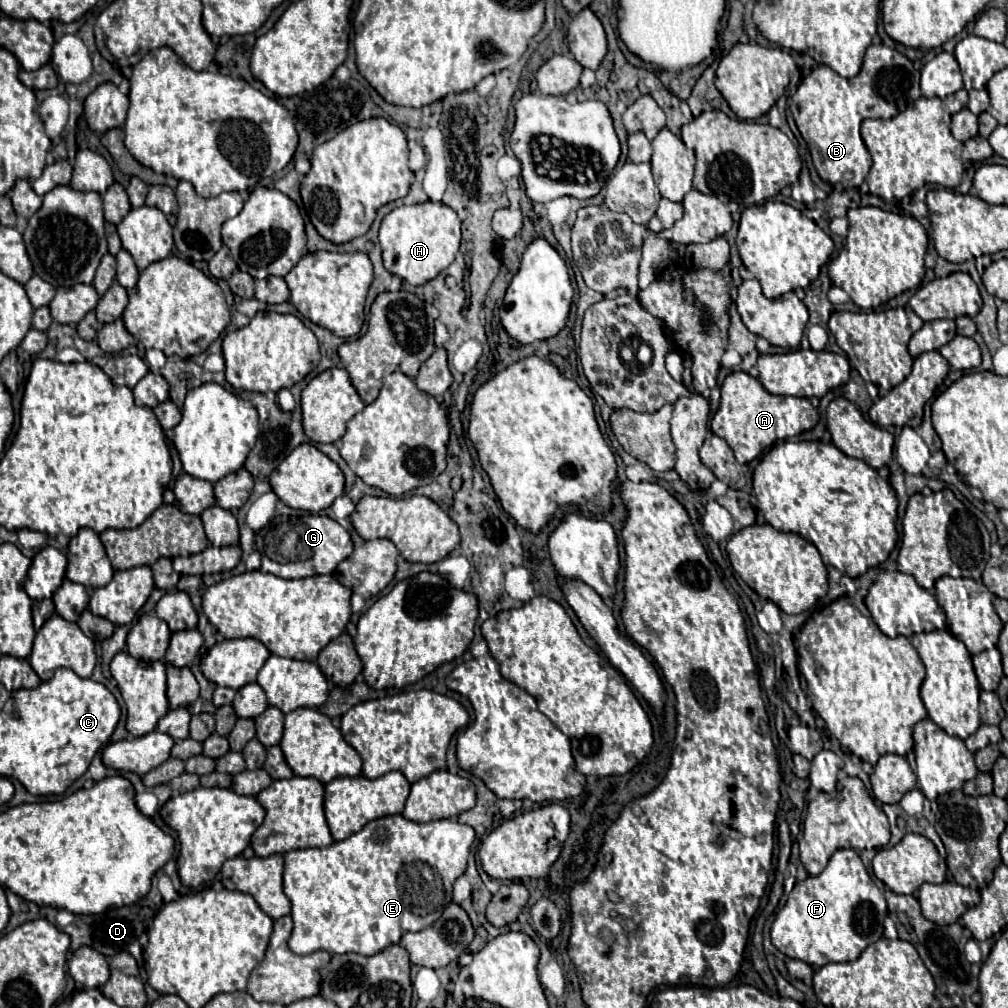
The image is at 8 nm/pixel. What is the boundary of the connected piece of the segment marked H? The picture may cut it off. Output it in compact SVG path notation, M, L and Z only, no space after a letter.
M441 202L401 206L383 218L379 242L385 268L413 286L423 286L455 260L461 242L461 222L457 214Z

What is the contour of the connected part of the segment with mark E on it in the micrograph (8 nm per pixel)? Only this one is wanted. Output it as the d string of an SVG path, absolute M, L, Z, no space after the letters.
M395 814L377 818L369 822L361 832L349 836L347 840L333 842L323 850L305 848L287 852L283 890L291 900L291 918L295 924L289 938L291 952L299 956L313 954L317 950L325 950L329 954L355 952L361 956L375 956L387 946L399 944L403 932L425 930L451 904L451 886L455 878L459 878L467 868L473 840L475 830L457 820L435 820L419 824L405 820L401 814Z

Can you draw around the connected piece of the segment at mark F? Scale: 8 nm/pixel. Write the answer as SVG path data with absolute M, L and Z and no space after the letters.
M851 848L837 850L819 876L795 884L771 926L771 940L785 956L821 968L831 962L857 960L869 944L883 938L885 918L885 896L857 852Z

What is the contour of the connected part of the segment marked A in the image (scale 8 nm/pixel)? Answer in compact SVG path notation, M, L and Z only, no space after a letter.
M733 372L721 386L721 406L711 420L711 430L731 446L739 464L749 464L775 442L807 432L818 422L819 413L807 398L769 394L757 378Z

